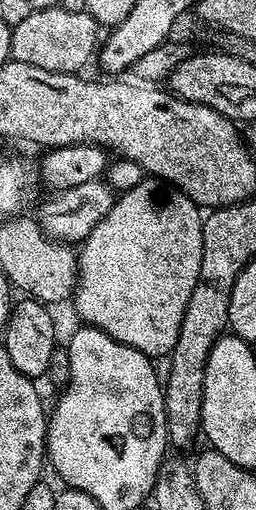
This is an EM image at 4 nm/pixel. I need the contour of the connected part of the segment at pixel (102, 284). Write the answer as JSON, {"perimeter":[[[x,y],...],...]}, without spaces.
{"perimeter":[[[145,177],[134,189],[119,192],[110,213],[94,225],[90,237],[78,247],[74,302],[81,324],[102,329],[114,341],[130,345],[149,357],[171,355],[190,293],[194,293],[202,269],[203,228],[202,211],[194,200],[159,179]]]}

